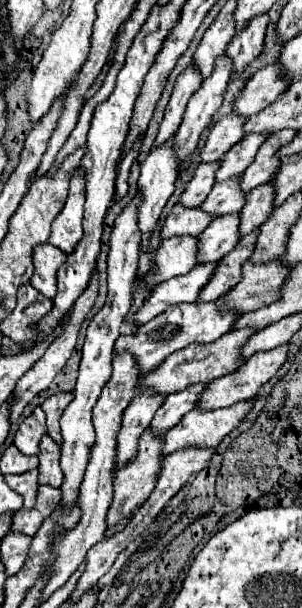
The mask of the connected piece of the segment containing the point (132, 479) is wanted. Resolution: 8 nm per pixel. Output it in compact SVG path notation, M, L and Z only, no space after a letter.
M143 434L139 442L139 454L125 464L123 468L117 470L115 474L115 496L107 514L107 524L113 526L119 520L127 518L135 508L143 504L147 494L151 494L151 486L155 484L155 478L159 478L159 468L163 468L163 438L151 438L151 434Z

